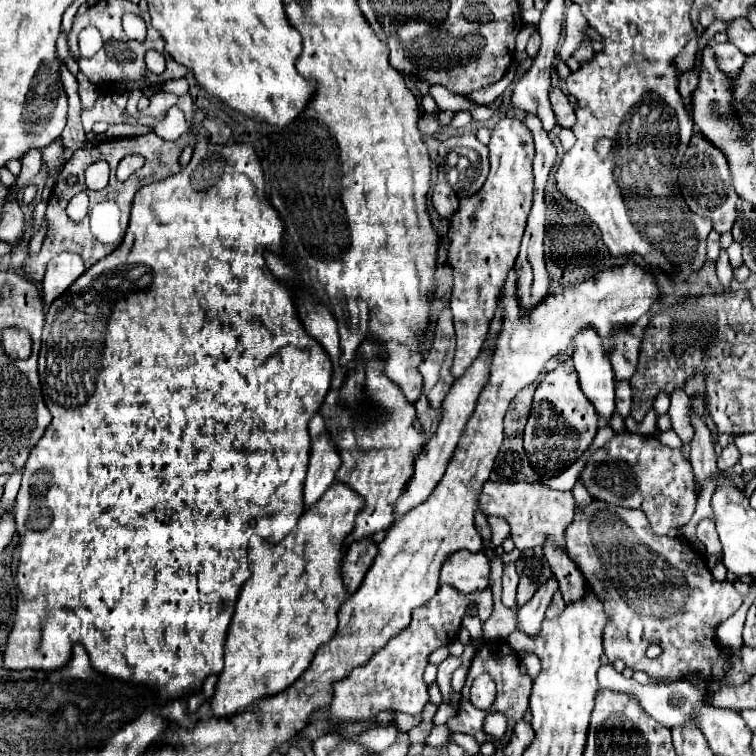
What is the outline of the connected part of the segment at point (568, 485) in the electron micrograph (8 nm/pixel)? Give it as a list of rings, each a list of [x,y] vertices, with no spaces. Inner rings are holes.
[[[580,459],[576,465],[570,465],[570,467],[566,467],[566,471],[562,473],[562,475],[558,475],[558,477],[552,477],[550,481],[546,481],[548,485],[552,485],[552,489],[558,489],[558,491],[572,491],[572,487],[574,487],[574,483],[576,483],[576,477],[578,477],[578,473],[582,471],[582,467],[586,465],[586,459]]]

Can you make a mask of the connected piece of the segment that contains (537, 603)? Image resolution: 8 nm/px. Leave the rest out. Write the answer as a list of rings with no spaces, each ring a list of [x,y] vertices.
[[[554,577],[548,579],[542,587],[538,587],[532,601],[522,605],[516,613],[518,631],[522,631],[524,635],[530,635],[530,637],[538,635],[538,627],[542,627],[544,613],[546,613],[546,609],[550,605],[550,599],[556,591],[558,591],[558,581]]]

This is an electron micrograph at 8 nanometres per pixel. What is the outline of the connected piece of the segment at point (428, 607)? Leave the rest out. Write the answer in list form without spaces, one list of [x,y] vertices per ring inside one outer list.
[[[440,587],[436,591],[436,595],[426,603],[416,609],[414,609],[414,615],[412,615],[412,623],[408,629],[404,629],[402,633],[398,633],[396,637],[392,637],[384,649],[380,649],[366,665],[360,665],[356,667],[348,679],[344,679],[342,683],[334,683],[334,701],[330,705],[330,717],[332,721],[326,721],[326,717],[320,717],[318,721],[314,721],[310,727],[306,727],[304,731],[300,731],[298,735],[300,737],[308,737],[308,739],[316,739],[316,737],[322,737],[326,735],[326,729],[328,729],[328,723],[334,723],[334,721],[368,721],[372,719],[376,713],[380,711],[402,711],[402,713],[410,713],[410,715],[420,715],[424,705],[428,703],[428,691],[426,691],[426,683],[424,683],[424,669],[428,665],[428,655],[436,649],[436,647],[446,646],[452,641],[452,635],[460,629],[460,623],[462,623],[462,617],[464,617],[464,611],[466,607],[470,605],[470,601],[476,597],[474,603],[478,603],[478,609],[480,609],[480,621],[488,621],[490,615],[492,615],[492,591],[490,589],[484,589],[484,591],[476,591],[472,595],[466,595],[460,593],[460,591],[454,591],[454,587]]]

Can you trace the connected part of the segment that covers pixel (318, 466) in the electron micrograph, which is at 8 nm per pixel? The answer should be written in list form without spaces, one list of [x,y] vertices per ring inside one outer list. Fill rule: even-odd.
[[[316,417],[308,423],[310,433],[310,461],[308,461],[308,473],[304,481],[304,511],[310,509],[334,483],[336,471],[340,467],[340,455],[330,443],[330,437],[326,435],[324,419]]]

